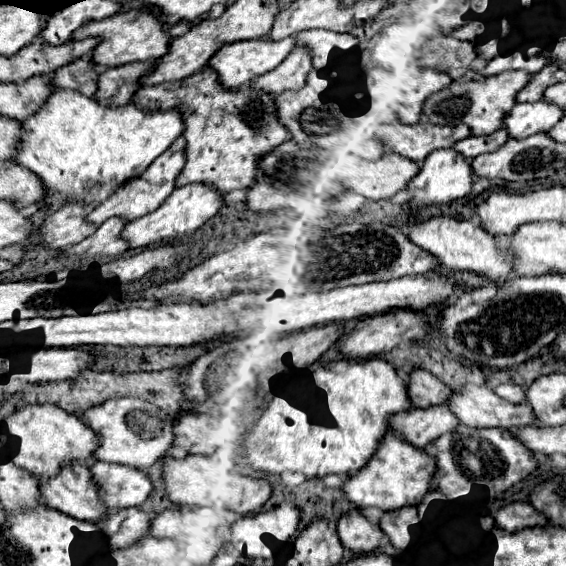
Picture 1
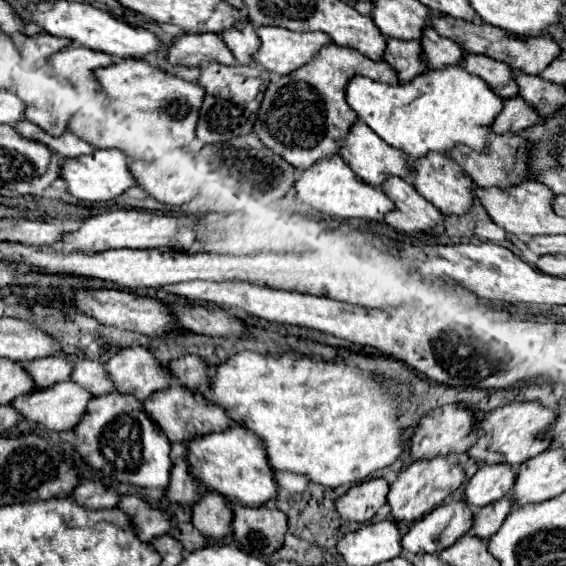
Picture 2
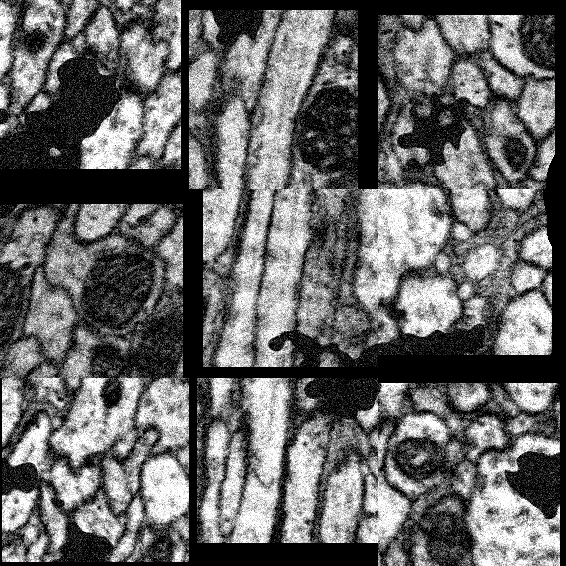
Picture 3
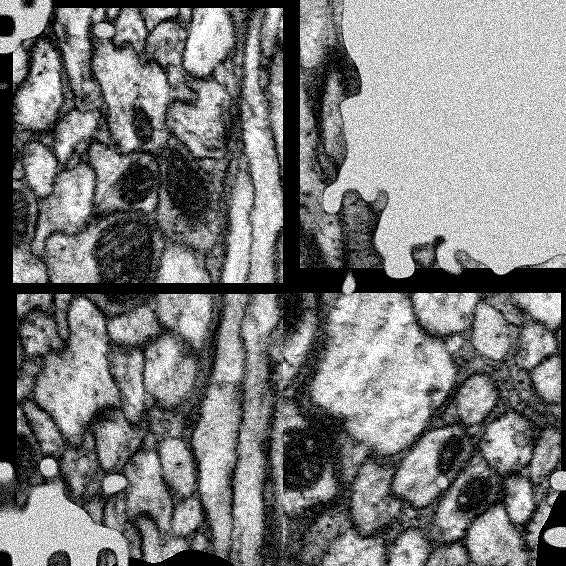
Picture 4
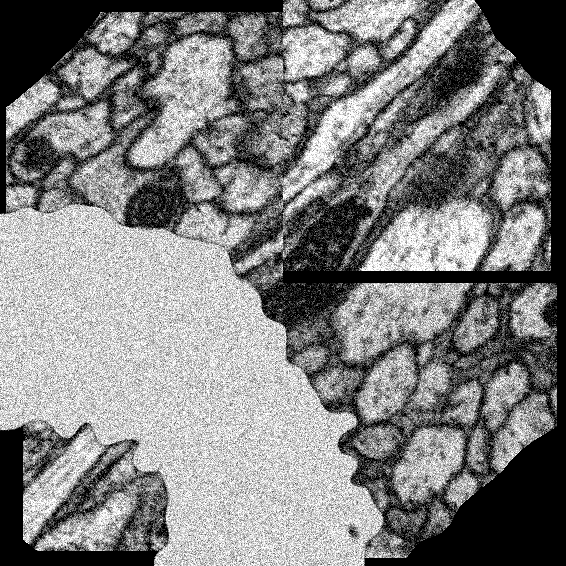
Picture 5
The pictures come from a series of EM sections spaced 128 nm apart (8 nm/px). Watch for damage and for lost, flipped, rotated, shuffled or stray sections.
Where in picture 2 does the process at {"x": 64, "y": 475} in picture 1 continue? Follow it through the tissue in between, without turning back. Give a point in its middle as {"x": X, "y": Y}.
{"x": 545, "y": 477}

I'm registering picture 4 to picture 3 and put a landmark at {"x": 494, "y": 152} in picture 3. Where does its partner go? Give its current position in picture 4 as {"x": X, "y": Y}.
{"x": 468, "y": 474}

